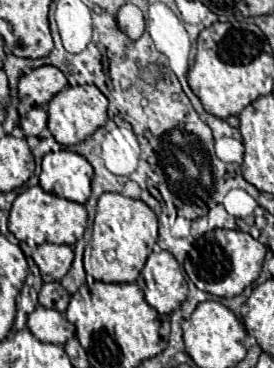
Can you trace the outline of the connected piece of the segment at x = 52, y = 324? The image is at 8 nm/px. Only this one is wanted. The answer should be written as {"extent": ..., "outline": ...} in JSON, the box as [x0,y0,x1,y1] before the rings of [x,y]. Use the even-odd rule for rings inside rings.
{"extent":[26,305,76,345],"outline":[[[38,305],[34,313],[28,315],[26,325],[34,337],[38,337],[44,343],[56,343],[56,345],[64,345],[76,333],[74,325],[64,315],[60,315],[54,309],[46,309],[42,305]]]}

